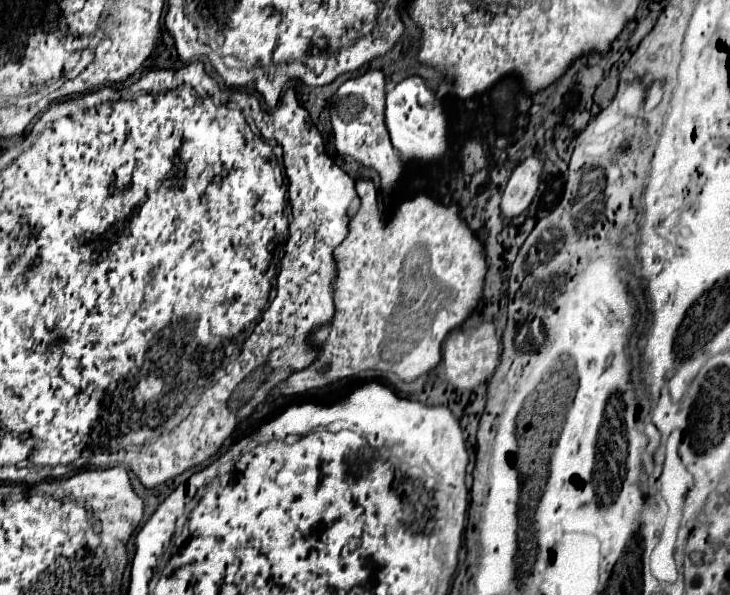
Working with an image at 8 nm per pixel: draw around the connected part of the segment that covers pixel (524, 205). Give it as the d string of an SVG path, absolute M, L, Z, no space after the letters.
M536 157L526 159L522 165L514 169L500 205L500 211L506 221L520 217L530 207L538 189L540 171L542 171L542 163Z

